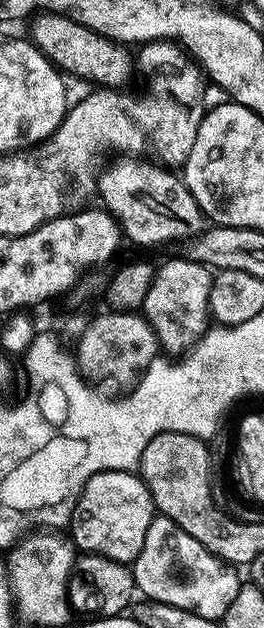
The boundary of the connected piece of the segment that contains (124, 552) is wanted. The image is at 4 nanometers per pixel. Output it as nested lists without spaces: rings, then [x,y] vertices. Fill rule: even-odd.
[[[99,471],[89,477],[77,501],[69,524],[69,538],[80,552],[105,555],[118,563],[131,565],[141,553],[141,545],[145,545],[145,533],[156,514],[149,489],[138,474]]]

